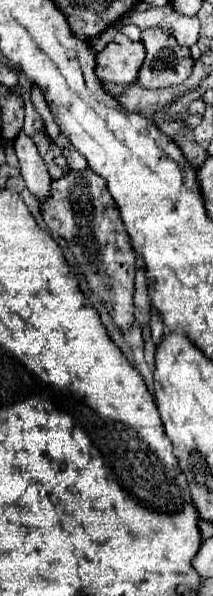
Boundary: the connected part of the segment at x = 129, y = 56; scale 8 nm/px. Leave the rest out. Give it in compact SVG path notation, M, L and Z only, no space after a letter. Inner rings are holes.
M116 35L96 57L96 73L104 83L130 85L138 79L138 71L144 63L146 49L142 41L130 41L124 35Z

